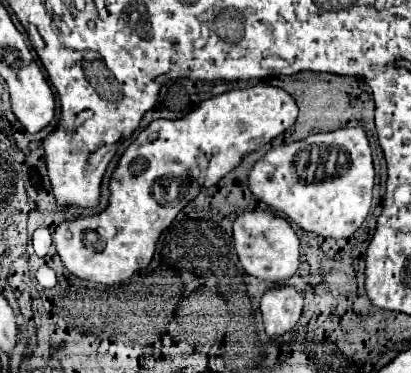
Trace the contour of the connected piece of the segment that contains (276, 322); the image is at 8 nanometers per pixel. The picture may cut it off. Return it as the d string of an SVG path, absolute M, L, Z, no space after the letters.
M271 288L261 298L263 326L269 338L291 332L303 312L303 296L295 288Z

